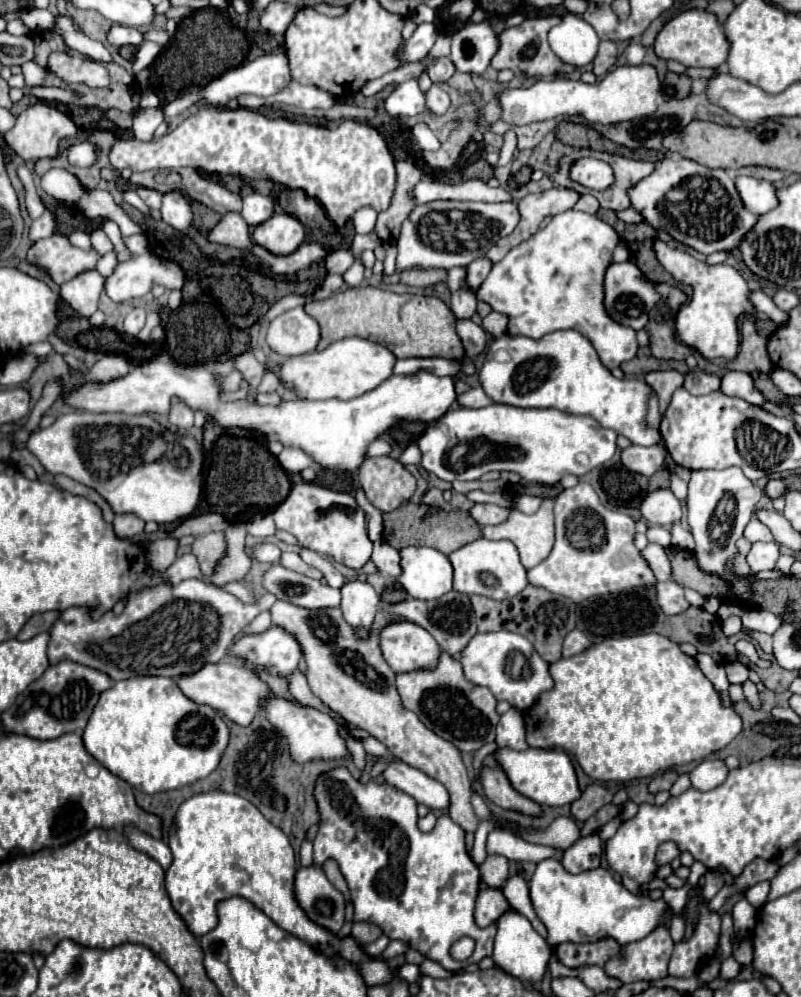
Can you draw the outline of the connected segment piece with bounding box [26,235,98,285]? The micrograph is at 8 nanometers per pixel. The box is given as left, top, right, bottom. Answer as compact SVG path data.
M52 235L48 239L36 241L26 255L26 261L30 265L44 269L56 285L62 285L62 281L86 269L94 269L96 259L98 253L94 249L76 249L68 243L68 237L64 235Z

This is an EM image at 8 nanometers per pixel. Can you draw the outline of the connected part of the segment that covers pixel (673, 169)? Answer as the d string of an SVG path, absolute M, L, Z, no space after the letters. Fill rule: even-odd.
M664 159L656 169L628 191L632 209L642 215L642 223L654 231L666 231L678 243L692 247L704 255L728 251L752 229L758 219L744 209L734 181L724 169L708 169L692 159Z

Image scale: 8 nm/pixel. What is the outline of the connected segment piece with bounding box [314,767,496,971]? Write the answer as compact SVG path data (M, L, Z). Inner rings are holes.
M346 767L318 777L314 797L320 807L314 865L320 867L328 857L338 861L354 901L354 921L376 923L384 935L406 941L448 971L492 955L496 929L482 929L474 921L480 873L466 851L466 833L460 825L442 815L434 831L422 833L416 825L414 797L388 783L362 785ZM466 935L476 941L476 949L470 959L456 961L450 957L450 947Z

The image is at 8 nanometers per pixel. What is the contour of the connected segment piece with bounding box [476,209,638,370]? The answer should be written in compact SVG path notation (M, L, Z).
M572 209L558 213L544 229L494 263L476 297L508 317L510 337L520 335L538 341L548 333L574 329L594 345L604 367L619 367L636 355L638 341L636 331L616 323L604 307L604 275L614 263L612 253L618 239L616 231L596 215Z

